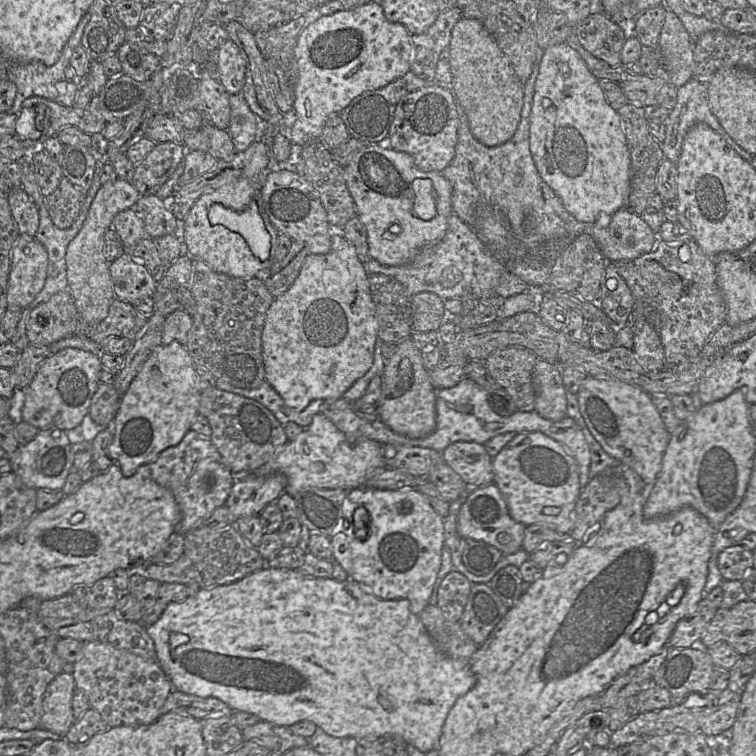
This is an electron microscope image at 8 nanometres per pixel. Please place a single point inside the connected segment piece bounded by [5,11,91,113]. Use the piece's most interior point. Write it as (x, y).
(34, 78)

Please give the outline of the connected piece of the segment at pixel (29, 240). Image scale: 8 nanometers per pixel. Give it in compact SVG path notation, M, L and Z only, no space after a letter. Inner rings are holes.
M20 235L11 253L7 289L8 306L27 308L43 289L48 270L48 252L35 237Z

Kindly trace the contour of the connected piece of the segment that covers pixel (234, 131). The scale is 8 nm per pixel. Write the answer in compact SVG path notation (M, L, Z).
M242 92L229 96L231 109L227 129L237 152L246 150L260 138L260 119L250 110Z

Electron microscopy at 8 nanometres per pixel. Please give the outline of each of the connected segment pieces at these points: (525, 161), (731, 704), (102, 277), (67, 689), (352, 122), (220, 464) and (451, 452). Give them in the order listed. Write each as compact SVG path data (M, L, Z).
M543 49L537 50L532 74L523 88L523 105L519 124L512 138L504 144L496 147L481 144L473 136L463 108L456 102L459 124L455 155L441 172L451 185L453 213L472 229L482 208L497 208L504 214L515 237L532 254L535 254L532 264L512 264L506 269L531 288L547 288L551 263L555 257L572 239L582 233L590 232L589 225L575 219L560 198L542 180L530 153L530 114L535 81L543 52Z
M726 688L723 691L710 691L707 694L699 695L706 699L708 707L689 709L684 706L686 702L684 700L681 704L671 704L660 710L639 713L635 718L610 735L606 747L619 748L626 744L643 742L653 736L668 733L702 734L708 737L715 737L730 730L737 716L742 696L741 692L734 692Z
M119 178L102 185L91 203L83 226L67 247L68 290L75 300L80 316L89 325L96 325L104 320L116 298L110 263L103 254L105 233L112 226L114 217L123 210L133 208L140 197L130 182Z
M61 672L50 682L43 698L41 729L64 738L74 723L72 700L75 688L73 674L68 672Z
M408 71L402 77L382 88L365 91L344 108L339 116L344 122L350 138L360 142L378 143L388 136L398 102L405 95L428 85L426 81Z
M189 430L182 441L162 451L159 456L150 464L152 479L159 485L170 490L180 509L180 520L175 526L175 532L186 535L198 528L212 513L222 506L229 497L235 475L225 465L223 459L210 438L200 436L197 432Z
M458 441L446 447L441 453L444 462L467 486L478 488L493 483L492 458L483 444Z

